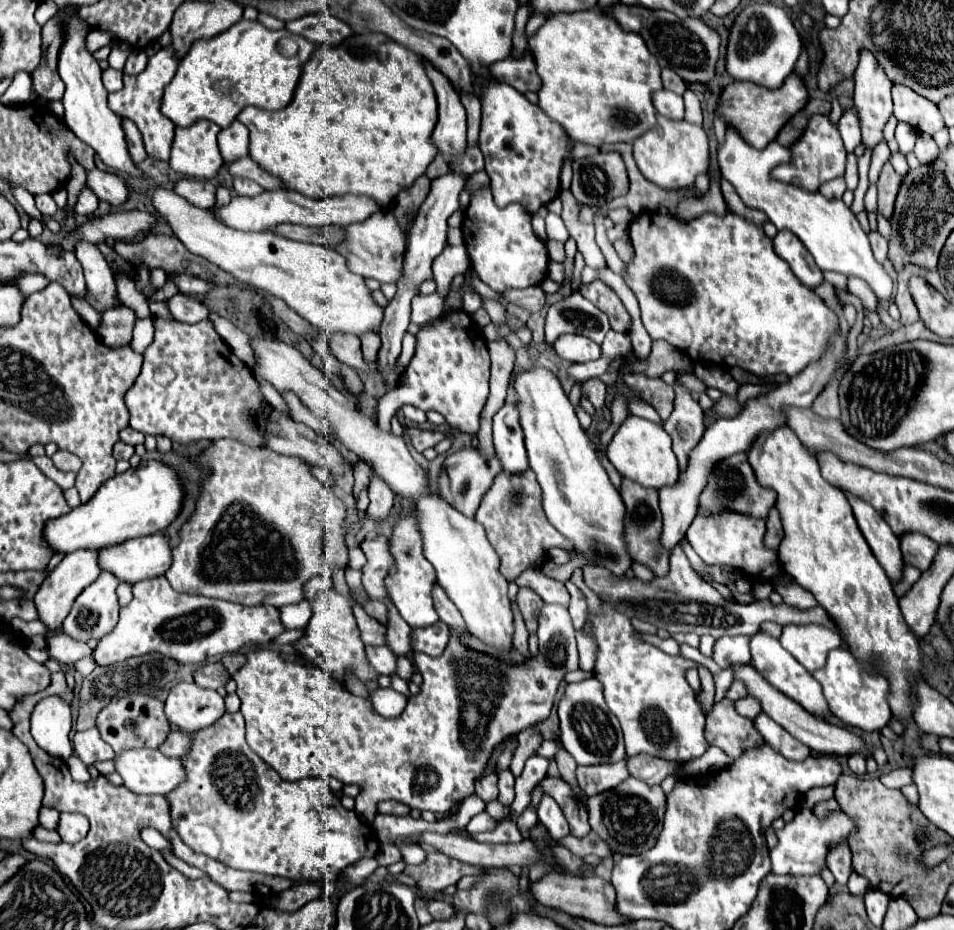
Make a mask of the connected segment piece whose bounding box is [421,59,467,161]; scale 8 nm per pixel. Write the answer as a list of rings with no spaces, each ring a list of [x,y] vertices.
[[[421,59],[427,75],[433,83],[437,103],[439,103],[439,123],[433,131],[433,143],[437,149],[445,155],[447,161],[461,155],[467,147],[467,121],[465,121],[465,109],[459,101],[459,93],[453,87],[453,83],[435,69],[429,61]]]

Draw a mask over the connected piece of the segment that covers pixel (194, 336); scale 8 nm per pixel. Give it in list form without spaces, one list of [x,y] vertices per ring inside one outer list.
[[[157,319],[155,327],[155,341],[145,351],[141,375],[125,395],[125,405],[131,413],[129,425],[145,435],[163,433],[183,445],[197,439],[231,437],[251,447],[263,447],[261,435],[257,435],[257,429],[251,427],[247,421],[247,415],[259,417],[265,407],[259,383],[253,379],[253,371],[243,361],[239,361],[229,345],[217,335],[211,321],[185,325],[179,321]]]

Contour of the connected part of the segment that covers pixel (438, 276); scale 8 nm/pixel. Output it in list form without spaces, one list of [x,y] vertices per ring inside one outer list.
[[[463,245],[445,247],[445,251],[433,263],[433,275],[437,283],[437,293],[445,299],[449,285],[455,275],[465,275],[469,269],[469,255]]]

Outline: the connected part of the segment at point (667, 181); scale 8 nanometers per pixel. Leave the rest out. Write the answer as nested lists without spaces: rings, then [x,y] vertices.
[[[657,117],[657,125],[641,135],[633,143],[633,157],[645,179],[659,185],[661,189],[683,189],[691,187],[699,173],[707,173],[709,167],[709,143],[707,135],[699,125],[687,121],[673,121]]]

